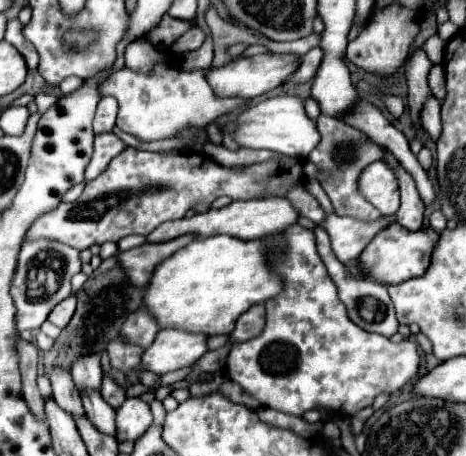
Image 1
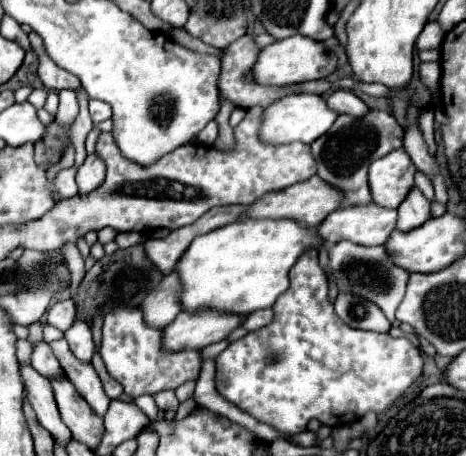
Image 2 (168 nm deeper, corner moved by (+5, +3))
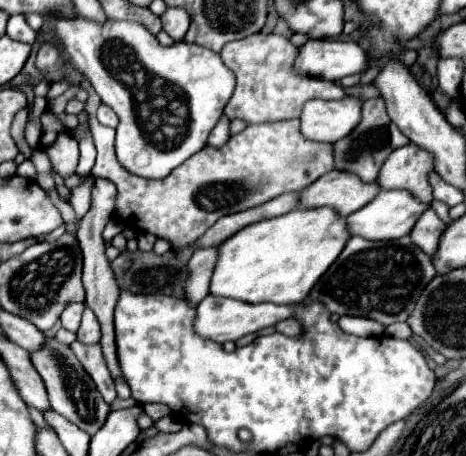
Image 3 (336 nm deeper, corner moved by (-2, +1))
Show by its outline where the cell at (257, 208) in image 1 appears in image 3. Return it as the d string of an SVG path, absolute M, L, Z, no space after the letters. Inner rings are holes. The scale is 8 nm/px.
M326 172L304 188L298 194L302 208L320 208L328 206L332 208L340 218L346 218L348 214L360 210L364 204L372 200L380 192L378 184L364 184L358 180L358 176L352 176L350 172Z

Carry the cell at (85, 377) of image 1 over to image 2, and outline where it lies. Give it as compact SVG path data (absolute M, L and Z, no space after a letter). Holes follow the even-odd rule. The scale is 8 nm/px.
M73 322L73 326L65 332L65 340L69 342L71 352L81 362L91 362L91 356L95 352L95 344L91 340L91 328L87 322Z

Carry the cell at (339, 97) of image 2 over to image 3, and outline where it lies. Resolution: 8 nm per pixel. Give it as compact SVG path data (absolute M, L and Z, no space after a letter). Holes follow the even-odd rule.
M252 34L244 40L236 40L226 44L220 52L224 64L236 76L236 90L228 100L224 114L234 120L242 118L248 124L260 124L270 120L288 120L298 118L300 108L306 100L322 98L322 100L342 100L346 98L344 88L336 86L334 82L318 80L318 78L300 78L292 72L296 46L288 44L286 36L278 34Z

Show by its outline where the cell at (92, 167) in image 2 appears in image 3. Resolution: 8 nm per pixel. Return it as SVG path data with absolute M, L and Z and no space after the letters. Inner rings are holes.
M96 178L94 180L94 186L92 186L92 204L90 204L90 210L86 212L86 216L82 218L80 226L78 226L78 242L80 242L80 248L82 248L82 254L84 254L84 274L82 274L82 284L86 288L86 306L96 314L98 322L100 322L100 328L102 328L102 340L100 340L100 346L102 346L102 354L104 354L104 360L106 360L106 366L112 374L112 380L116 384L116 392L118 392L118 398L130 398L130 388L126 384L126 380L122 378L122 372L120 372L120 366L118 366L118 360L116 360L116 344L114 344L114 324L112 324L112 316L114 316L114 306L118 302L118 294L120 294L120 288L116 288L116 280L112 276L112 268L110 268L110 262L106 260L106 254L104 254L104 240L102 240L102 230L104 226L108 224L108 220L112 218L114 214L114 200L116 200L116 186L106 180L106 178Z

